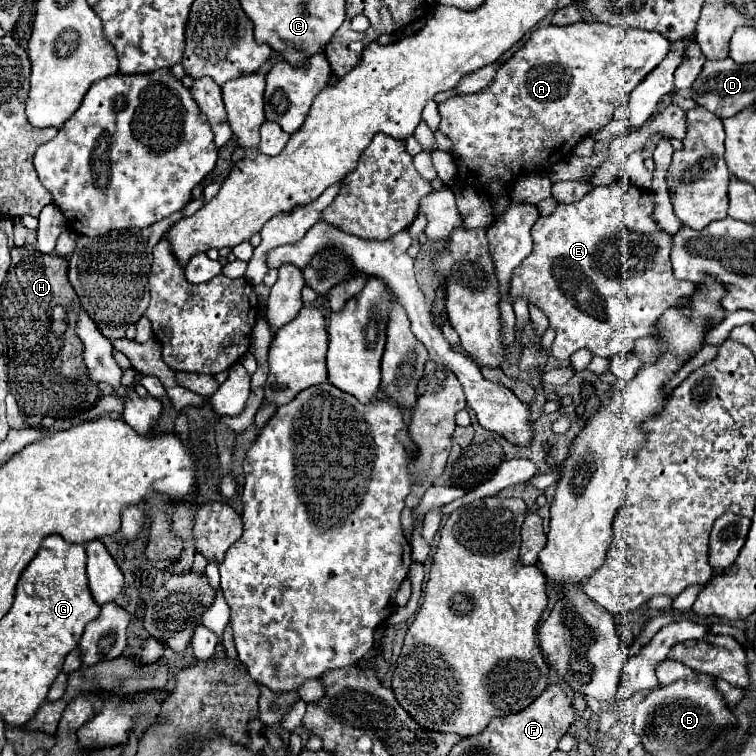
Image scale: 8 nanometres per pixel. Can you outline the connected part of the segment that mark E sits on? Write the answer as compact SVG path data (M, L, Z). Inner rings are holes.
M619 178L609 186L595 186L581 200L571 204L557 204L549 216L539 216L533 234L533 252L513 270L511 300L527 296L549 318L549 326L557 330L553 356L569 360L579 348L591 350L595 356L613 358L633 352L635 340L657 332L659 318L671 306L679 306L685 316L691 314L689 304L695 294L693 282L675 280L671 268L671 234L667 234L653 218L655 200L649 190L635 188L627 178Z

